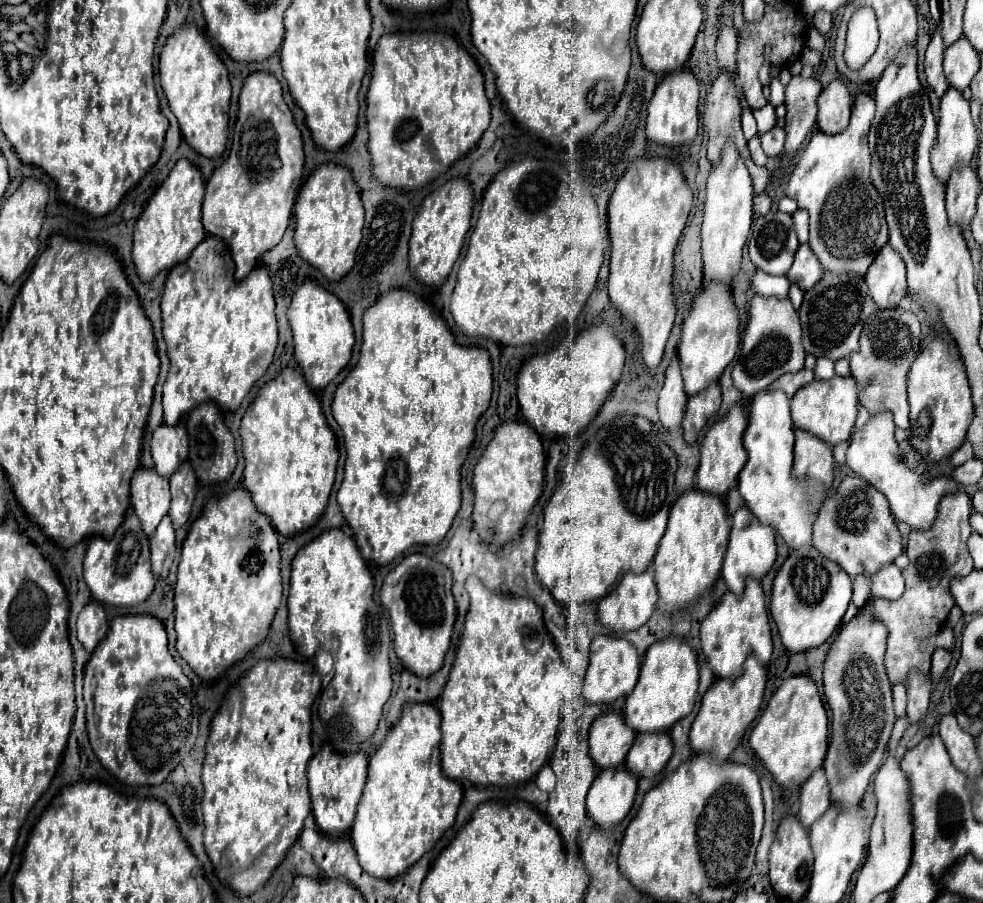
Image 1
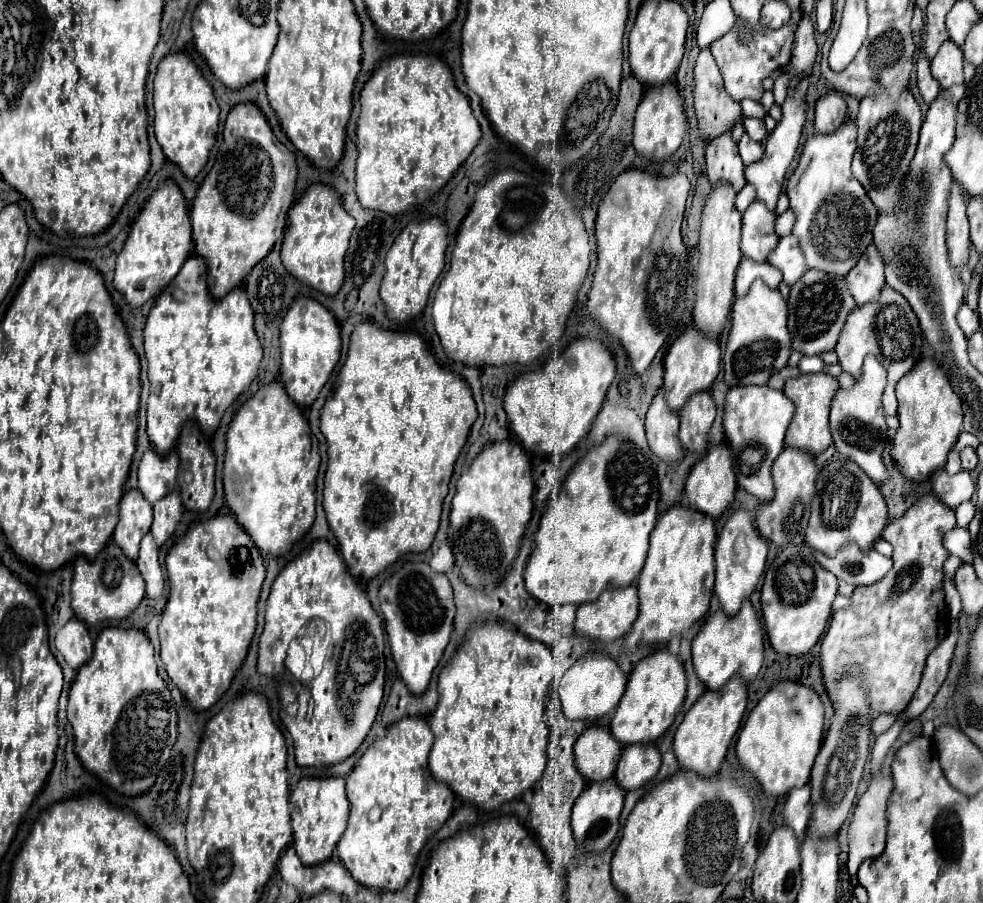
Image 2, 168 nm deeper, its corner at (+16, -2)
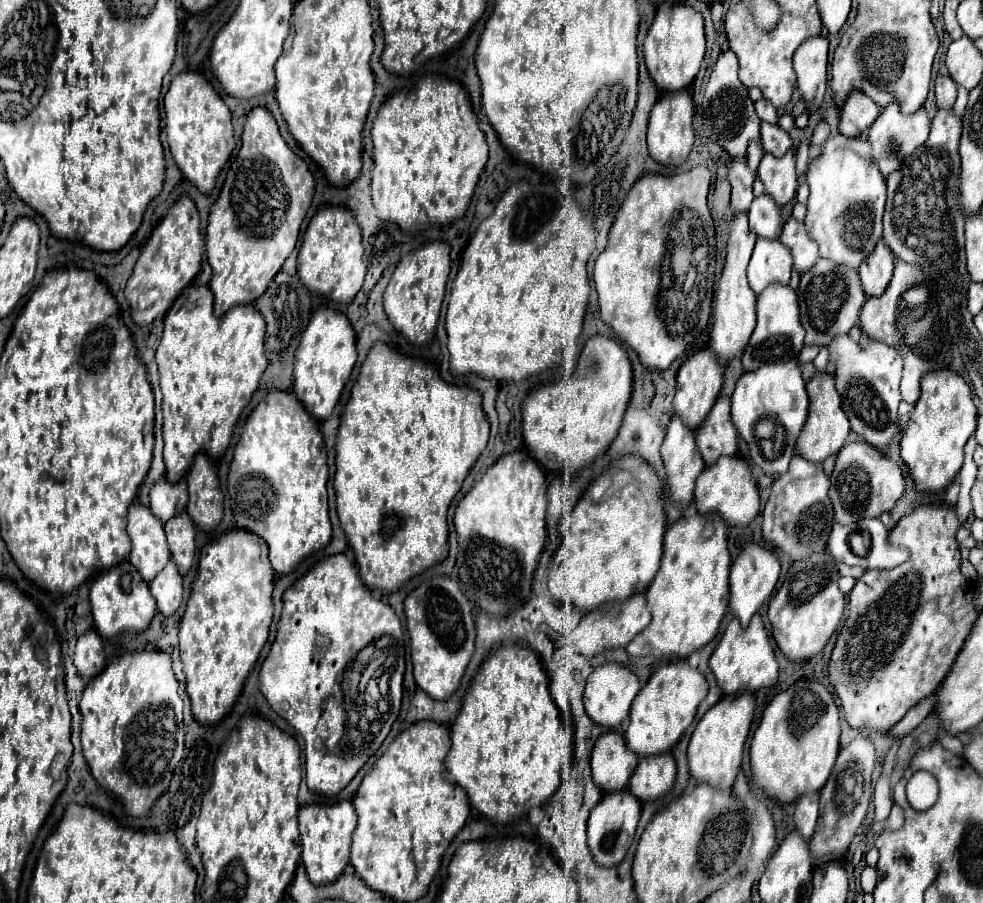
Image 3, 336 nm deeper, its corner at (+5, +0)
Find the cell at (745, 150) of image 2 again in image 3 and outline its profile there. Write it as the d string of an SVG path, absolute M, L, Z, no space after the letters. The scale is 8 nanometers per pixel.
M761 123L761 143L763 143L763 151L775 157L783 157L787 151L793 149L791 135L783 131L779 125L771 125L771 123Z

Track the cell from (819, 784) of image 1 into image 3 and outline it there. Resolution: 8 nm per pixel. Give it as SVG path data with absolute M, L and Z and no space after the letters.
M813 793L813 795L799 797L793 821L795 821L795 827L805 841L811 839L815 825L817 825L817 817L819 817L819 795Z

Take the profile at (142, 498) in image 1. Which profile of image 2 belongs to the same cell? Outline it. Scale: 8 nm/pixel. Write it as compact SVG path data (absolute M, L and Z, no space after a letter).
M128 489L120 501L120 519L114 531L114 543L118 543L132 561L136 561L140 541L152 525L152 503L140 493L140 489Z

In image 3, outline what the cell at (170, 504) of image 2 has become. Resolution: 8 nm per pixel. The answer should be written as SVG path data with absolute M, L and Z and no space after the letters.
M181 513L165 523L165 533L171 557L179 573L187 575L195 559L195 525L191 525L187 513Z

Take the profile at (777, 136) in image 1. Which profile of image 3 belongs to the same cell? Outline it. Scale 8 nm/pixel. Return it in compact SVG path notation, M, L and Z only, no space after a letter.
M761 97L759 101L755 101L755 111L757 111L757 115L759 115L761 121L777 123L777 111L775 111L775 107L771 105L771 101L767 101L765 97Z

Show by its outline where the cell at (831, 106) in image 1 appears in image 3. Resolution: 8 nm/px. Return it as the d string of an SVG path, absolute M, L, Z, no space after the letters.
M855 91L845 101L839 129L845 137L859 137L865 129L873 125L879 113L881 113L881 107L875 101L871 101L865 93Z

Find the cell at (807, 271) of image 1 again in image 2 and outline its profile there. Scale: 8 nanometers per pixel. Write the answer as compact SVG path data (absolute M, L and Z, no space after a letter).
M794 235L780 237L776 251L772 251L772 257L768 257L768 263L774 265L782 273L784 283L788 283L790 287L808 269L804 263L804 255L800 251L798 239Z

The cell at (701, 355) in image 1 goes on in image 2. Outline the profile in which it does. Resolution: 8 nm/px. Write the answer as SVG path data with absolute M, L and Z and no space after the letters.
M694 325L686 327L686 331L670 345L664 359L664 389L666 389L668 407L672 407L672 411L680 411L680 407L686 403L686 399L692 393L710 389L718 371L720 371L718 339L710 339L708 335L698 331Z

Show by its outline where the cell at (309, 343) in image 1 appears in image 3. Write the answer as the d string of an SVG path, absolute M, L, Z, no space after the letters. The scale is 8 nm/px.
M319 307L303 337L299 343L299 349L295 351L295 383L293 393L303 403L303 407L309 411L311 417L317 421L325 421L331 417L333 407L341 399L343 387L351 377L353 365L357 361L357 349L355 349L355 331L349 323L349 319L333 309Z

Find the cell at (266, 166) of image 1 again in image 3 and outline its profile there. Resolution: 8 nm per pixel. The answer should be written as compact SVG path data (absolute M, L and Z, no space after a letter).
M255 107L247 115L241 139L243 139L243 147L239 151L239 157L235 157L235 161L227 171L223 183L225 187L221 189L219 199L211 207L209 223L207 223L205 247L207 247L209 265L213 269L209 289L213 293L215 317L221 317L233 305L249 305L267 291L271 279L281 271L285 259L291 255L291 251L297 245L301 223L307 215L307 209L315 193L315 181L311 177L309 167L287 147L287 143L279 135L279 127L273 115L265 107Z

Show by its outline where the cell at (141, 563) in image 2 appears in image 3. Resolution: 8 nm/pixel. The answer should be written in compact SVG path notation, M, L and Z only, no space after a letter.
M173 561L167 563L167 567L155 577L155 581L149 583L149 587L157 601L159 613L163 613L165 617L175 615L183 601L183 579L179 577Z

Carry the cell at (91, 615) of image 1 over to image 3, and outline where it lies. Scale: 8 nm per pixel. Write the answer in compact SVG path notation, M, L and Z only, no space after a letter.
M91 629L85 635L77 639L73 663L77 669L77 675L87 683L95 679L103 667L105 667L105 653L103 653L103 641L99 641L99 635Z

